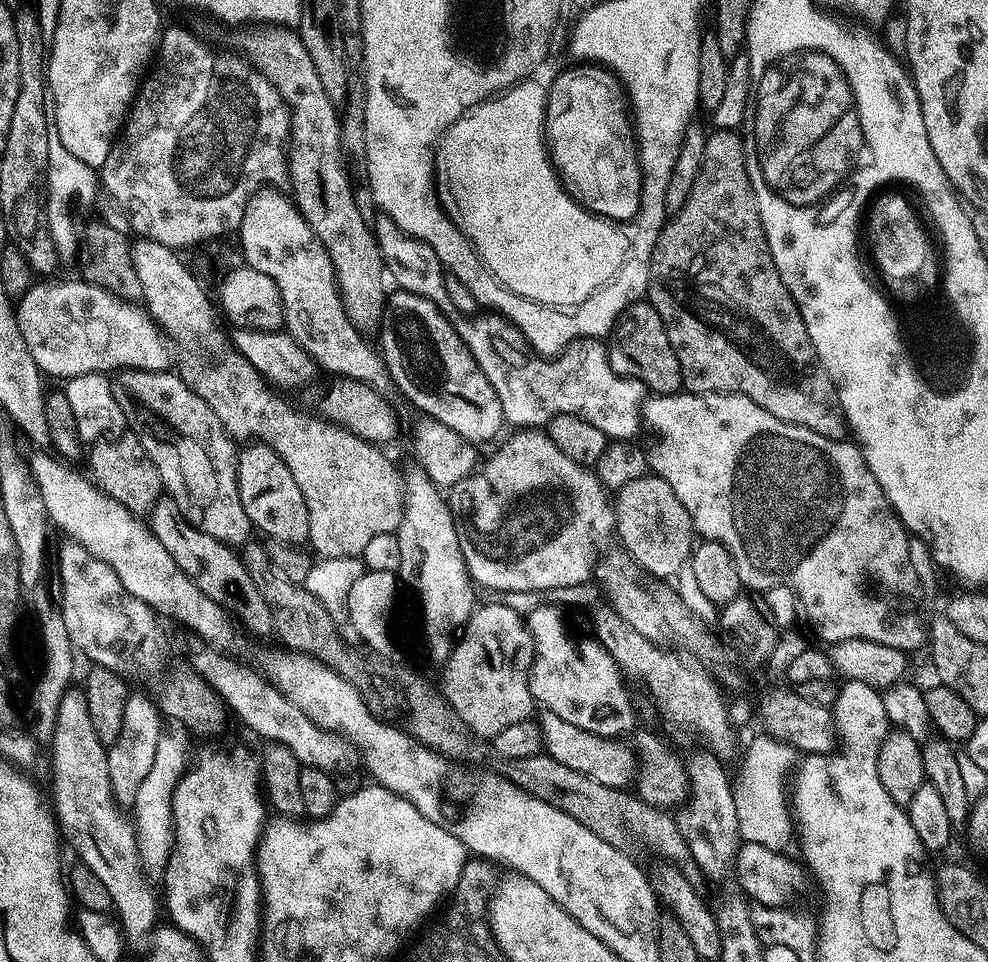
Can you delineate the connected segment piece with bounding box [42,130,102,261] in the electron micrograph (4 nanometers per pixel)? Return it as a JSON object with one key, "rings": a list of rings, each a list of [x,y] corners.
{"rings":[[[56,131],[48,133],[48,170],[44,174],[46,199],[42,204],[42,216],[46,221],[46,235],[61,261],[77,259],[82,248],[82,228],[76,225],[96,204],[102,185],[97,169],[91,168],[82,158],[74,158]]]}

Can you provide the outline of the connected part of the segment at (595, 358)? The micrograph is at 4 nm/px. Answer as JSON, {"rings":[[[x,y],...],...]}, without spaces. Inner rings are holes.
{"rings":[[[484,314],[488,316],[480,316],[477,320],[467,320],[467,318],[461,318],[455,321],[456,332],[462,339],[464,344],[467,345],[468,349],[472,351],[472,357],[478,362],[478,366],[482,370],[482,374],[486,374],[486,378],[490,382],[490,386],[494,386],[494,390],[498,394],[498,402],[502,406],[502,414],[504,415],[505,421],[509,425],[515,426],[520,430],[536,430],[541,426],[547,425],[548,421],[554,419],[558,414],[574,414],[575,416],[581,416],[586,418],[586,422],[591,422],[593,426],[598,426],[598,430],[602,430],[607,436],[617,440],[633,439],[637,430],[641,429],[642,426],[642,406],[643,400],[646,396],[646,389],[641,380],[630,379],[618,375],[616,371],[610,366],[608,361],[608,350],[607,347],[599,339],[596,338],[581,338],[575,340],[572,344],[568,345],[563,352],[558,356],[551,358],[545,358],[539,354],[533,354],[526,347],[526,341],[519,328],[510,326],[509,321],[505,320],[503,316],[499,314]]]}

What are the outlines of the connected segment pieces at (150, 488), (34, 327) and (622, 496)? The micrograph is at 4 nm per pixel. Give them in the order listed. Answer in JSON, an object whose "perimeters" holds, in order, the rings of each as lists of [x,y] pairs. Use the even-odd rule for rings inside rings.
{"perimeters":[[[[135,431],[132,432],[126,433],[125,436],[116,434],[111,438],[91,441],[89,448],[92,449],[89,452],[87,449],[86,452],[89,468],[87,471],[96,487],[101,488],[108,496],[134,513],[148,514],[162,495],[162,485],[158,466],[146,454],[139,435]]],[[[56,278],[45,279],[48,280],[45,282],[45,284],[40,284],[40,282],[33,283],[31,290],[29,290],[25,296],[19,297],[18,303],[14,308],[16,313],[15,323],[19,327],[19,332],[26,342],[28,349],[30,350],[30,354],[34,358],[34,362],[40,367],[40,371],[45,377],[61,376],[61,381],[67,382],[69,380],[73,380],[75,376],[81,376],[82,374],[94,374],[95,372],[116,374],[121,370],[135,370],[137,372],[150,372],[155,374],[158,372],[163,372],[169,367],[169,345],[166,343],[166,337],[163,331],[161,331],[161,329],[158,327],[156,321],[148,315],[147,311],[145,311],[145,309],[141,307],[139,303],[130,300],[123,300],[121,296],[115,296],[112,292],[106,291],[106,289],[104,289],[102,286],[98,286],[96,283],[87,278],[79,278],[80,280],[52,279]]],[[[645,474],[642,478],[634,478],[634,482],[626,482],[614,496],[616,513],[615,535],[620,535],[619,543],[628,551],[633,560],[644,569],[645,573],[657,578],[672,578],[675,572],[685,571],[694,551],[694,529],[690,514],[686,514],[686,506],[678,502],[678,494],[670,490],[670,482],[655,474]]]]}

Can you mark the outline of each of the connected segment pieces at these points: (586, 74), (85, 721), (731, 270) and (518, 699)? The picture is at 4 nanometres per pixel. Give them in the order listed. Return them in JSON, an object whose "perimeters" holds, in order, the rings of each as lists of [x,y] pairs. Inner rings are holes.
{"perimeters":[[[[584,62],[579,66],[565,67],[564,72],[550,86],[545,104],[544,139],[548,146],[548,157],[552,159],[552,166],[556,169],[561,184],[565,190],[573,191],[578,198],[577,204],[614,222],[635,221],[642,190],[634,124],[628,121],[626,113],[616,112],[620,103],[625,103],[625,100],[626,93],[620,81],[609,69],[592,62]]],[[[71,686],[68,687],[64,694],[62,694],[62,700],[59,703],[57,714],[57,725],[54,726],[54,740],[50,751],[50,758],[52,758],[52,796],[50,792],[50,800],[54,805],[54,811],[56,813],[56,823],[62,833],[63,839],[77,852],[79,863],[90,866],[90,870],[94,870],[94,874],[98,874],[98,878],[102,881],[102,886],[106,886],[106,890],[110,890],[110,898],[112,899],[112,906],[115,915],[118,917],[119,925],[123,928],[123,931],[127,933],[129,937],[132,936],[144,936],[147,937],[149,933],[157,927],[158,921],[156,921],[156,896],[152,893],[151,888],[147,882],[144,881],[146,877],[146,869],[143,864],[140,863],[140,847],[136,845],[136,830],[131,819],[128,820],[118,807],[116,799],[112,796],[110,790],[110,774],[108,773],[108,750],[104,743],[98,738],[98,734],[94,734],[94,725],[90,723],[90,706],[86,706],[86,694],[83,687]]],[[[716,128],[706,136],[706,154],[702,158],[702,166],[698,170],[698,178],[694,178],[694,190],[690,190],[690,198],[682,210],[675,213],[660,231],[658,242],[652,255],[652,277],[648,283],[648,303],[658,310],[662,322],[666,326],[666,334],[670,338],[670,346],[674,346],[674,354],[678,354],[678,366],[682,370],[683,387],[690,392],[737,392],[770,410],[774,418],[782,418],[782,422],[797,424],[803,428],[814,430],[831,440],[844,440],[849,435],[848,419],[840,405],[836,393],[836,383],[824,369],[812,345],[810,334],[806,330],[806,322],[802,322],[800,306],[794,302],[790,290],[782,282],[778,274],[778,266],[774,266],[774,258],[770,254],[768,239],[762,226],[762,218],[758,210],[756,195],[750,182],[750,174],[746,166],[744,153],[744,137],[739,131],[731,128]]],[[[484,604],[473,608],[472,616],[462,629],[460,641],[455,641],[443,661],[444,673],[440,676],[438,691],[445,702],[456,711],[458,718],[466,722],[466,726],[477,738],[491,738],[502,734],[506,726],[514,726],[514,722],[522,722],[533,715],[534,701],[528,685],[528,673],[532,671],[532,658],[536,655],[532,635],[525,617],[519,616],[508,604]]]]}

